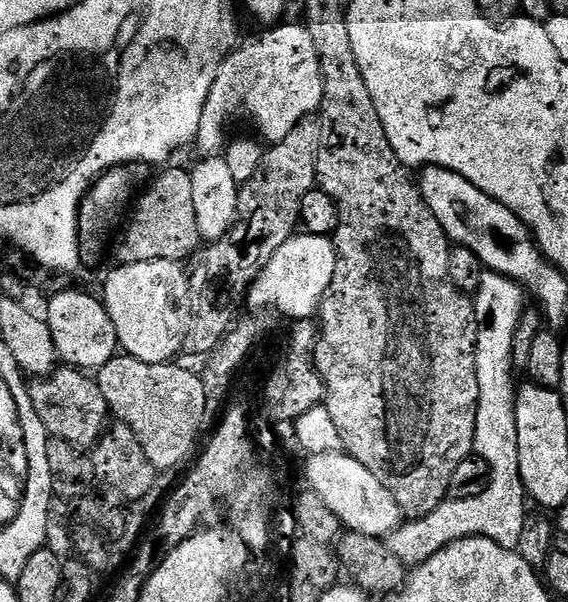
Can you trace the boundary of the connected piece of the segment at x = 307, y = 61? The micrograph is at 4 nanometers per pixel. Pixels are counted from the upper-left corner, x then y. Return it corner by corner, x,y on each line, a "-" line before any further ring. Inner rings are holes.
275,24
263,29
263,34
254,34
251,38
243,37
238,45
230,51
230,55
220,64
220,72
216,72
216,80
212,80
212,92
208,92
208,100
204,104
204,116
200,116
200,132
196,139
199,155
218,156
228,145
226,138
226,121
229,118
247,118
263,134
267,143
273,144
284,140
296,124
306,118
317,115
322,108
324,96
324,76
320,66
320,56
314,47
314,41
305,25
286,26

